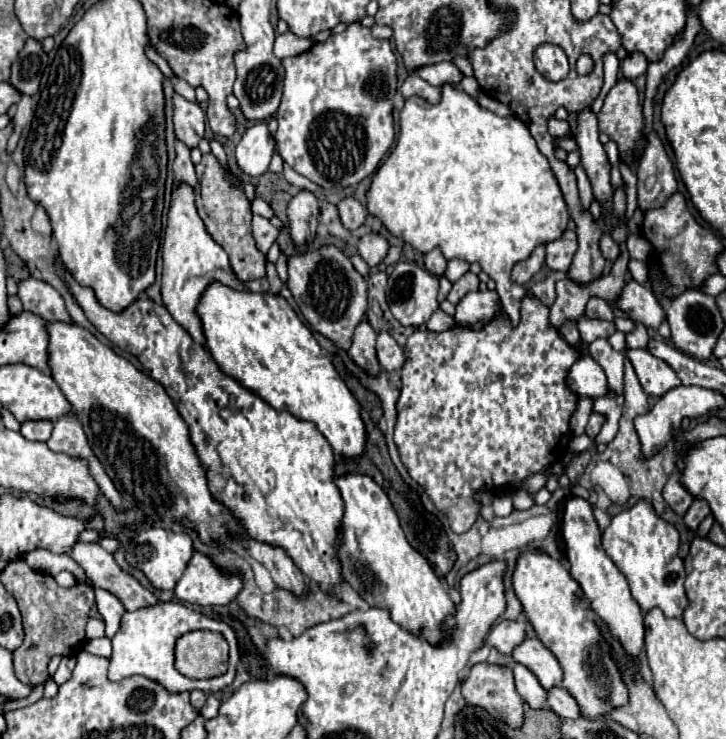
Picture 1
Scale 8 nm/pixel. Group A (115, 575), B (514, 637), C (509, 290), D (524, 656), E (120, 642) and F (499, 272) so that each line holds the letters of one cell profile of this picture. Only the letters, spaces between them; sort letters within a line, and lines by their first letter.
A
B
C F
D
E

